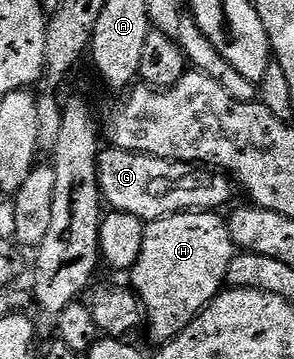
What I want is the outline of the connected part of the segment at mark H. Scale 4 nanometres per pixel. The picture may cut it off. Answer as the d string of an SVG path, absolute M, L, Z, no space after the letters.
M186 212L172 214L146 225L143 252L139 252L139 260L131 271L131 289L143 307L151 337L168 340L181 334L183 328L187 328L187 324L191 324L191 320L195 320L226 285L227 268L233 259L235 247L226 219L221 216L217 212Z

